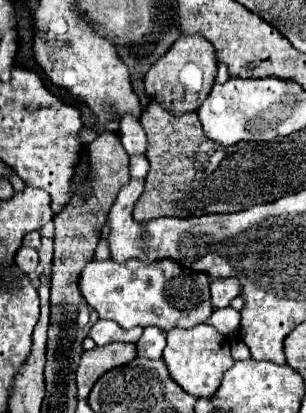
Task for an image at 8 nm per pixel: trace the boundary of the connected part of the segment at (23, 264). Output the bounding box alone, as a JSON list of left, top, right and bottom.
[16,247,38,273]

